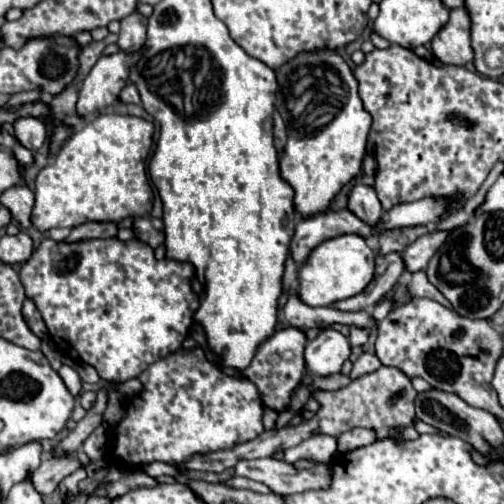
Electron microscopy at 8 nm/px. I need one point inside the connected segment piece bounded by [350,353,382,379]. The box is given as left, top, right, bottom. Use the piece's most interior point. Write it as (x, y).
(366, 363)

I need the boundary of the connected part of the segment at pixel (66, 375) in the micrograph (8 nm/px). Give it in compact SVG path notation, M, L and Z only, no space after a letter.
M62 367L58 373L60 373L64 385L68 387L68 391L74 397L78 397L78 393L80 393L80 377L78 377L78 373L74 369L70 369L70 367Z

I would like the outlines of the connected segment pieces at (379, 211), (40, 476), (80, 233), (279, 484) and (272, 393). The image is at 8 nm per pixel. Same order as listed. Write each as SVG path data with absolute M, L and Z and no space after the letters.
M358 183L352 193L350 193L350 201L348 201L348 209L352 213L356 213L356 217L360 217L364 223L368 223L370 227L376 227L384 215L384 209L376 197L376 191L372 187L366 187L362 183Z
M64 455L44 457L40 467L36 469L36 473L32 473L30 481L40 495L50 495L56 489L56 485L64 477L74 473L78 467L80 467L80 461L74 457L64 457Z
M84 223L80 227L74 227L70 235L64 239L64 243L76 243L86 239L108 239L118 233L116 223Z
M272 457L240 461L236 465L236 475L266 483L274 493L280 493L280 495L320 491L332 485L330 465L316 465L306 471L296 471L292 465Z
M284 327L284 329L276 331L274 337L270 337L268 341L264 341L260 345L250 367L242 371L248 377L248 381L252 381L258 387L262 401L268 409L272 409L276 413L290 409L292 395L298 387L302 387L302 379L308 373L306 359L304 359L306 343L308 343L308 339L306 339L304 331L300 331L296 327Z

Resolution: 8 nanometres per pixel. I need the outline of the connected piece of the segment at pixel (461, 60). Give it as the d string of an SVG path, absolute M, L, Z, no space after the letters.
M458 7L450 11L450 21L440 29L440 33L432 39L432 53L446 65L466 65L474 59L472 43L470 43L470 15L466 7Z

